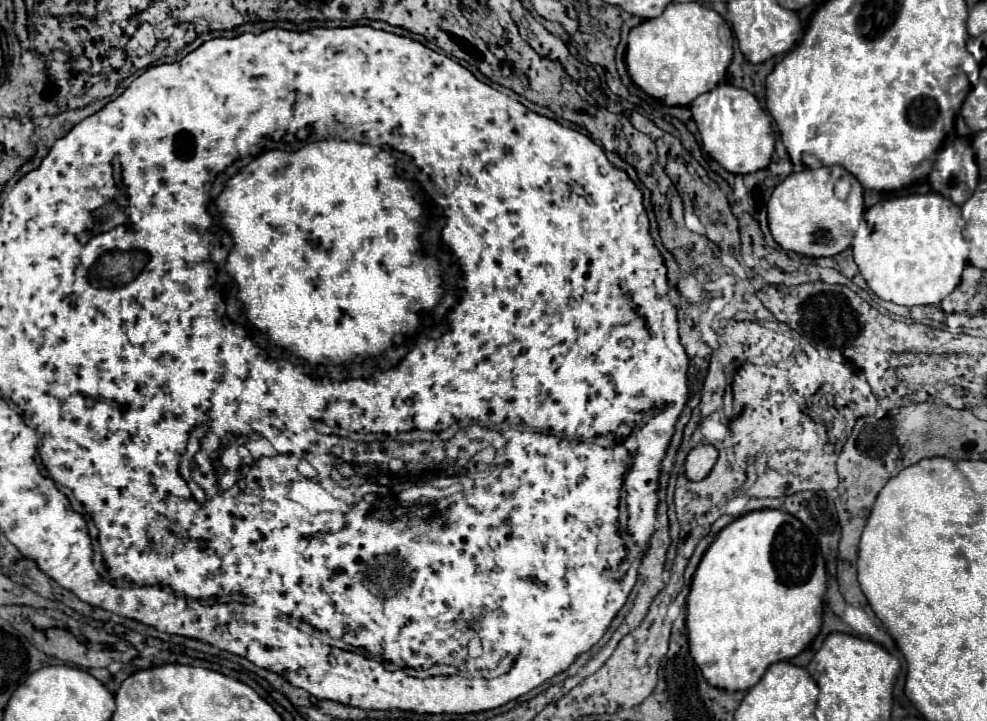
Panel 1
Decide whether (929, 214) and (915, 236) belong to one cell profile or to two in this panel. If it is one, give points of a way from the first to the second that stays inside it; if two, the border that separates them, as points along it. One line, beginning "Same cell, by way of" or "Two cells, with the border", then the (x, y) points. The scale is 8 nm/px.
Same cell, by way of (927, 226)

